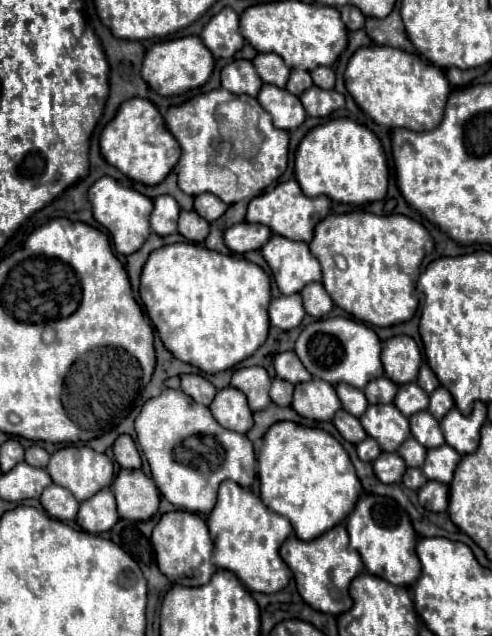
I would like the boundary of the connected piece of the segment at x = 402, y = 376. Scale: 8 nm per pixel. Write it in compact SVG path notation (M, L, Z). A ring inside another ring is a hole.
M393 336L383 342L381 362L385 368L385 376L395 384L415 382L421 366L421 350L411 336Z

